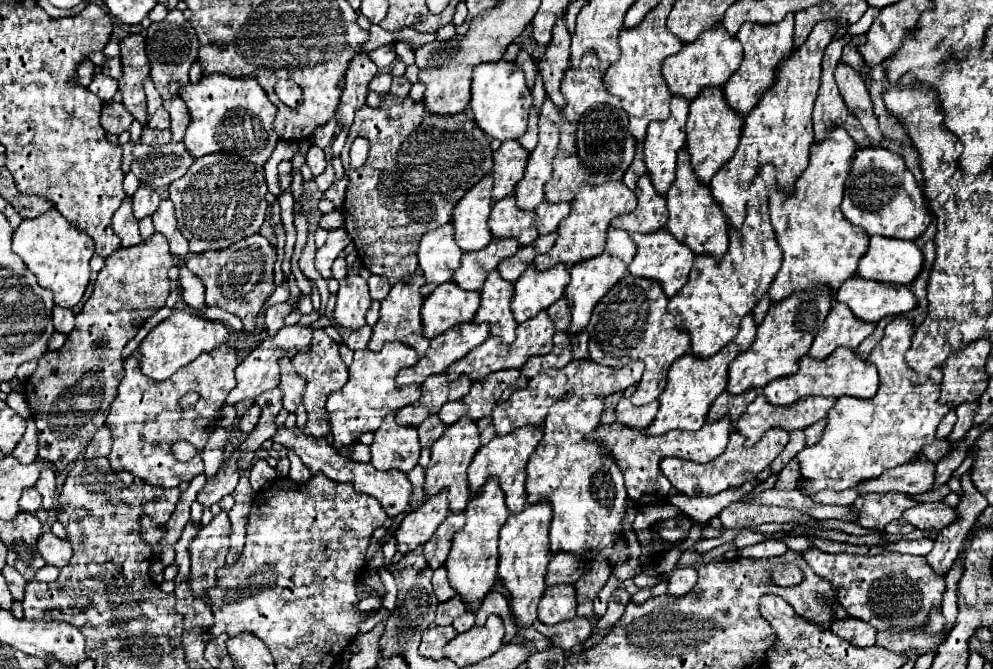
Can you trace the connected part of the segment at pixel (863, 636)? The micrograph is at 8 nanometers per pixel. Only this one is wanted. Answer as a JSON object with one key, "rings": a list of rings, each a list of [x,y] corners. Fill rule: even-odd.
{"rings":[[[834,618],[830,622],[830,630],[834,634],[838,634],[840,638],[852,642],[854,646],[872,646],[874,644],[874,636],[876,636],[876,630],[864,622],[864,620],[858,620],[858,618]]]}

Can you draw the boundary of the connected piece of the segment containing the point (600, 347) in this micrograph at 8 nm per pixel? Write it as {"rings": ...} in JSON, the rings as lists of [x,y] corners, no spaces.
{"rings":[[[624,274],[596,304],[586,328],[590,334],[590,358],[596,364],[620,368],[630,360],[646,362],[646,370],[638,384],[638,390],[632,394],[632,402],[636,406],[644,406],[652,400],[658,400],[658,396],[666,388],[668,368],[676,358],[686,354],[692,344],[688,332],[680,328],[676,316],[672,316],[666,306],[668,298],[660,282]]]}

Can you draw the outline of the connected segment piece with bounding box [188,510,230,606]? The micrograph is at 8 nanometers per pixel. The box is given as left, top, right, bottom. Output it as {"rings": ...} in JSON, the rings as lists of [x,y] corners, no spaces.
{"rings":[[[222,510],[218,516],[212,518],[208,526],[200,528],[200,532],[196,534],[196,538],[188,548],[192,560],[188,586],[196,594],[196,598],[204,600],[208,606],[212,602],[206,590],[218,584],[216,570],[224,566],[228,552],[228,534],[230,534],[230,520],[228,512]]]}

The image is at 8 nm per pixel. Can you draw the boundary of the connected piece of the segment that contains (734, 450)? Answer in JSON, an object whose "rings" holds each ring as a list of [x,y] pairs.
{"rings":[[[770,428],[770,430],[764,432],[760,442],[756,442],[754,446],[748,448],[748,446],[744,446],[744,438],[738,432],[732,432],[730,440],[728,440],[728,448],[718,458],[714,458],[712,462],[696,464],[696,462],[688,462],[688,460],[668,456],[660,462],[660,468],[678,492],[688,494],[688,496],[714,496],[722,490],[740,488],[748,478],[756,478],[762,470],[766,470],[772,464],[772,460],[782,452],[786,442],[788,442],[786,430]]]}

